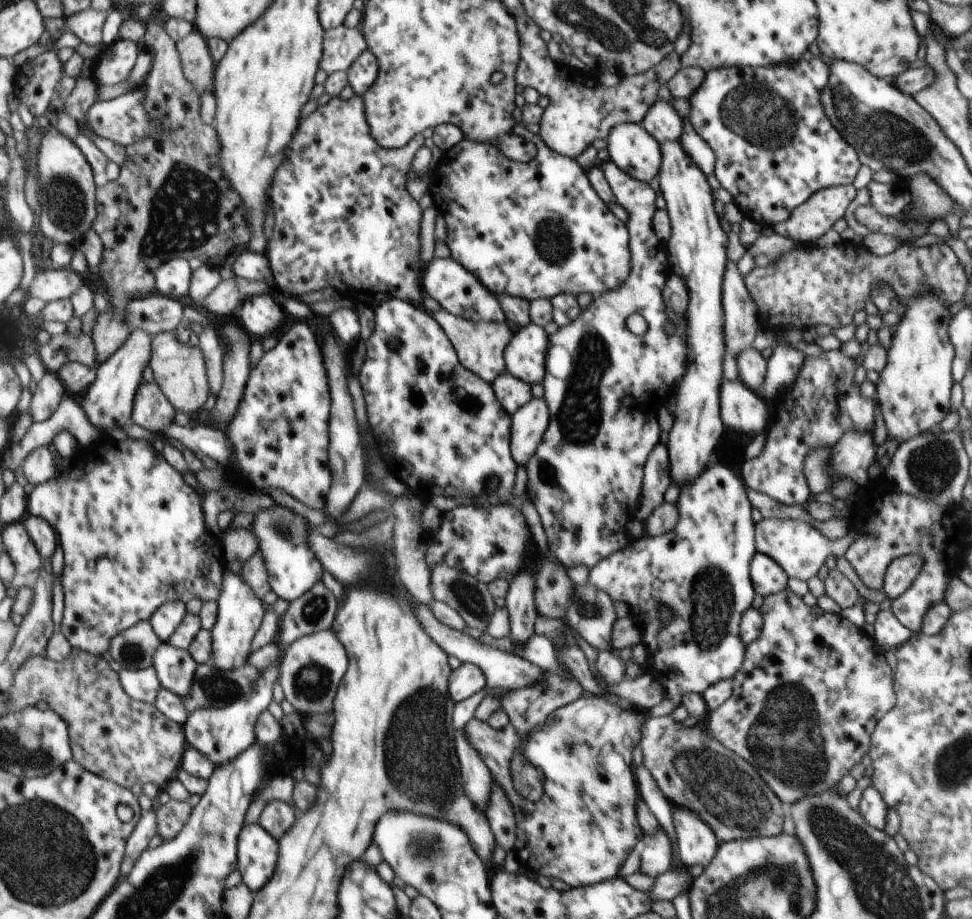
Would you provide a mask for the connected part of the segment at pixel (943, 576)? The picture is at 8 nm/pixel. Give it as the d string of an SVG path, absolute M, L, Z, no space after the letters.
M882 474L869 478L866 485L858 486L856 495L856 502L848 508L844 525L846 530L854 531L856 528L857 538L844 556L864 586L878 591L883 590L885 573L896 558L909 553L918 553L923 557L925 562L922 571L911 589L898 596L890 609L908 631L912 634L920 633L923 617L929 607L944 601L948 582L948 566L944 562L944 554L948 554L946 540L950 538L942 528L944 507L901 492Z

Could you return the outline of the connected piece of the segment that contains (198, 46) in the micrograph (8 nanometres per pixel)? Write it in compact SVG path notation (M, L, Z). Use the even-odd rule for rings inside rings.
M194 28L175 44L185 78L195 87L197 94L201 96L204 90L212 93L216 64L211 58L207 40Z

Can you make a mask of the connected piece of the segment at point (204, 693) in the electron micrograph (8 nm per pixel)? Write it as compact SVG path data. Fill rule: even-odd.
M212 662L197 666L187 697L182 698L185 712L190 715L196 709L222 709L245 693L257 680L261 670L246 663L236 670L215 668Z

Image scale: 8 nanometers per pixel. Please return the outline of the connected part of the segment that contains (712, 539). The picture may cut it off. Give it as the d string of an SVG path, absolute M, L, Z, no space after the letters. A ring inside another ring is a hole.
M713 461L697 479L693 480L693 483L686 483L685 487L681 488L680 496L678 496L678 500L674 504L677 509L677 523L672 530L661 536L646 536L633 539L623 550L621 549L620 551L614 552L606 559L600 560L590 569L589 582L595 585L598 590L603 591L612 601L621 600L629 605L631 618L642 635L641 643L649 654L649 668L656 675L657 680L663 685L665 689L665 699L669 699L679 706L681 704L681 697L686 693L695 693L701 696L706 691L706 688L709 688L712 684L718 683L723 679L733 679L744 663L745 645L742 643L738 632L741 619L751 608L754 597L756 596L749 576L749 567L757 549L755 548L755 523L751 518L753 507L749 502L745 483L742 478L734 474L731 463L722 464ZM656 602L666 604L675 614L672 622L667 626L661 626L658 621L657 604L656 606L654 605Z

